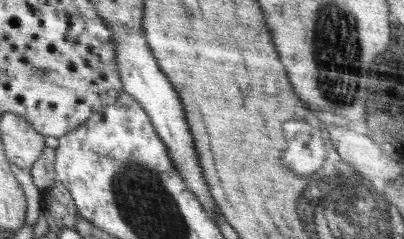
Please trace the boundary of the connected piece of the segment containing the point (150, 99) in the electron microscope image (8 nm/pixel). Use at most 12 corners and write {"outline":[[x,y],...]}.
{"outline":[[113,30],[124,91],[146,109],[215,220],[182,96],[143,36]]}

